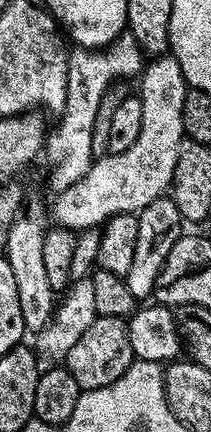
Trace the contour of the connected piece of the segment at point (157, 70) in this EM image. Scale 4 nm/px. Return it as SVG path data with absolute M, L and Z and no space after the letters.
M172 54L151 59L143 67L137 81L136 95L143 107L140 138L120 154L102 154L78 182L59 193L55 199L55 223L73 232L98 228L110 217L139 213L148 202L167 195L174 182L176 158L185 139L184 98L189 88L180 62Z

